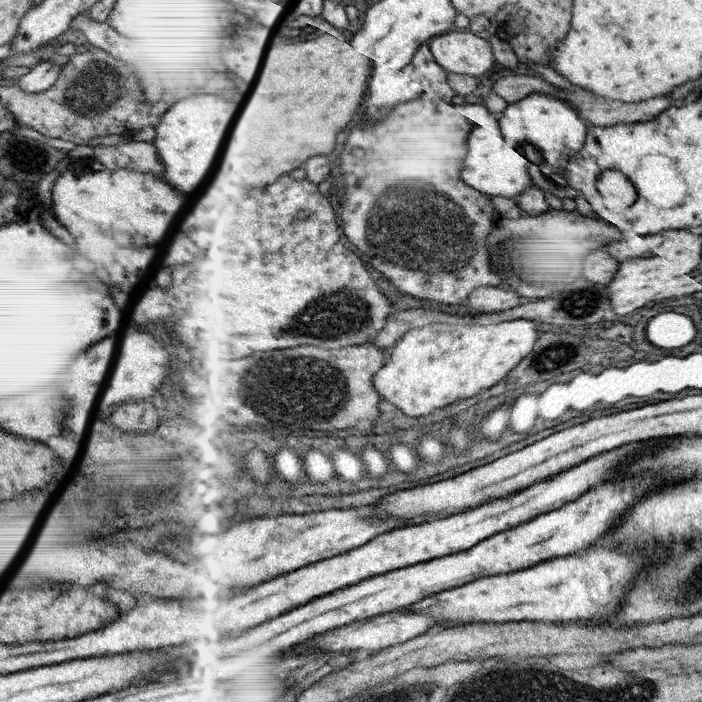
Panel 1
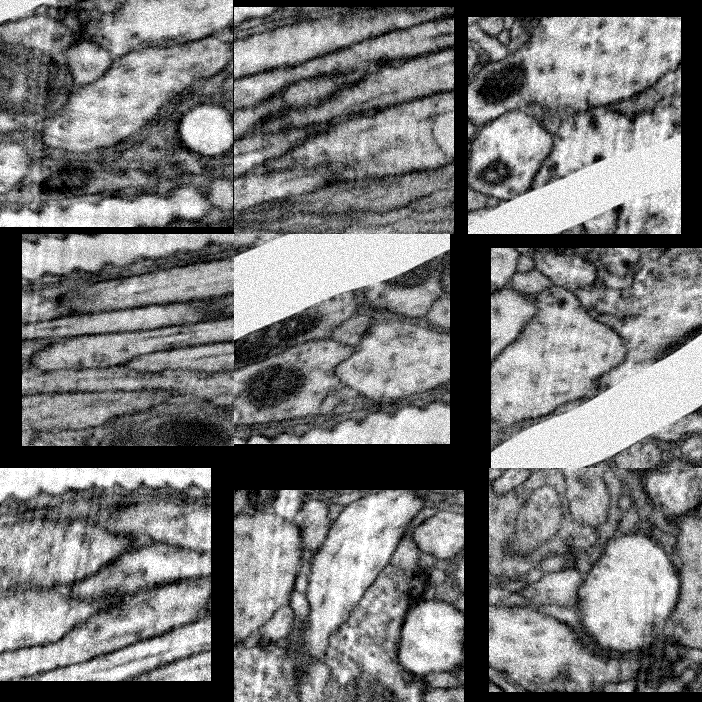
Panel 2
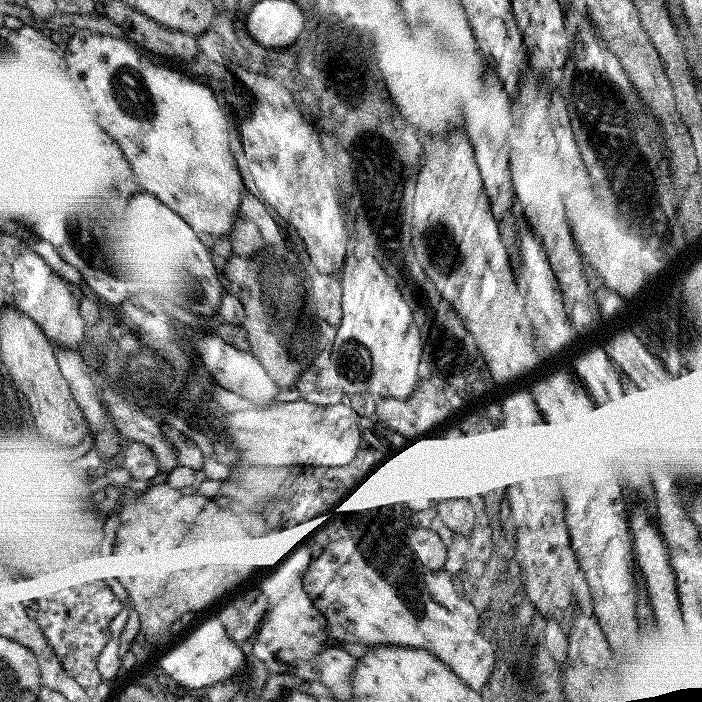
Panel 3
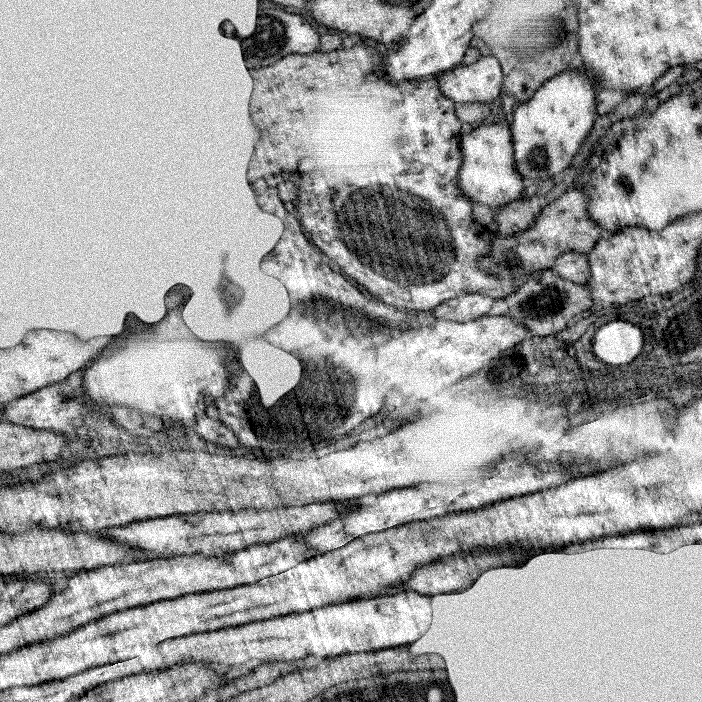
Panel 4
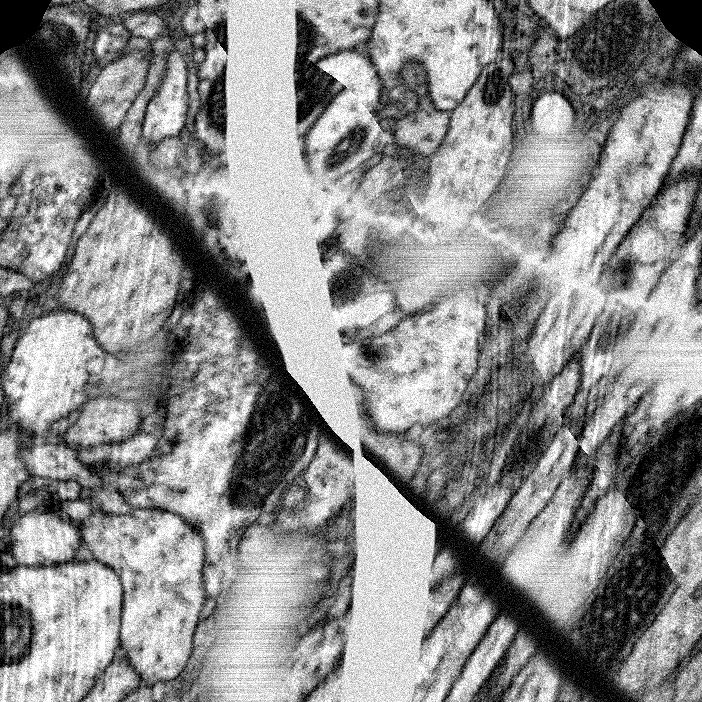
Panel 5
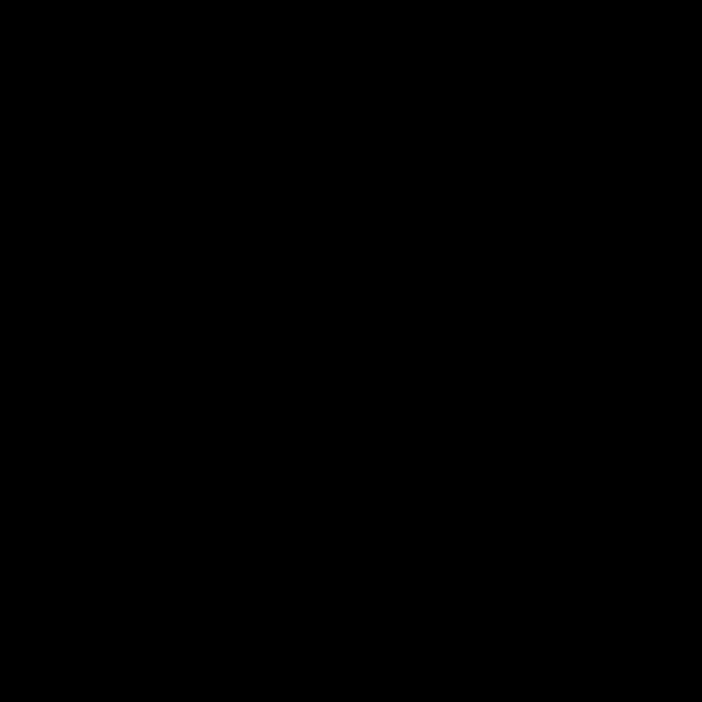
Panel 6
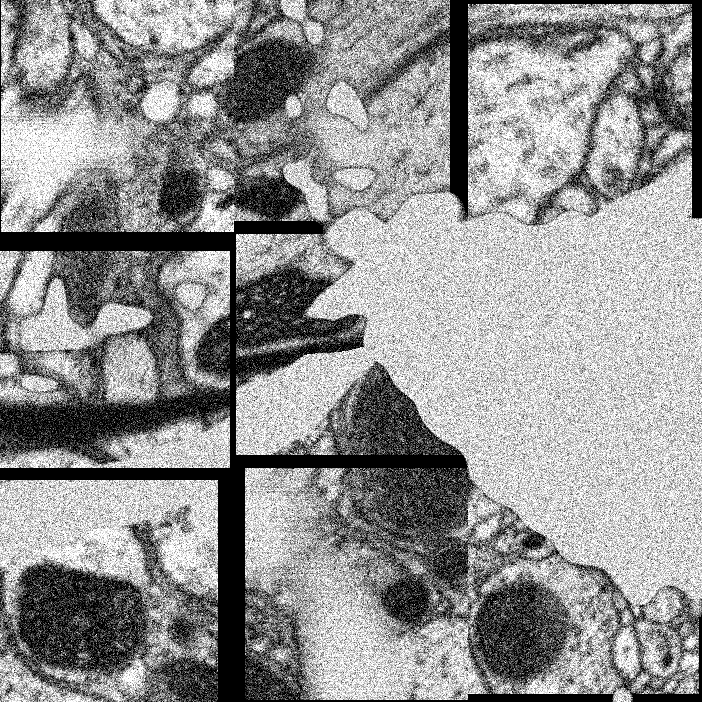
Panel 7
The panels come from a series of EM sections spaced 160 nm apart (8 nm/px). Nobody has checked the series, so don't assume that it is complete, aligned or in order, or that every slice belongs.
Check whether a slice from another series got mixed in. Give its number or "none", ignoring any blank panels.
7

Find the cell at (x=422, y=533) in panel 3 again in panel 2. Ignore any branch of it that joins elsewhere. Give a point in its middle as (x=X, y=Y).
(x=638, y=457)

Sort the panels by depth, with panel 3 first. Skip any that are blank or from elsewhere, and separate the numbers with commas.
3, 5, 2, 1, 4

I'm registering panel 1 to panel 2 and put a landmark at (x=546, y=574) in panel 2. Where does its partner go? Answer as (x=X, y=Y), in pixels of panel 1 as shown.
(x=98, y=141)

